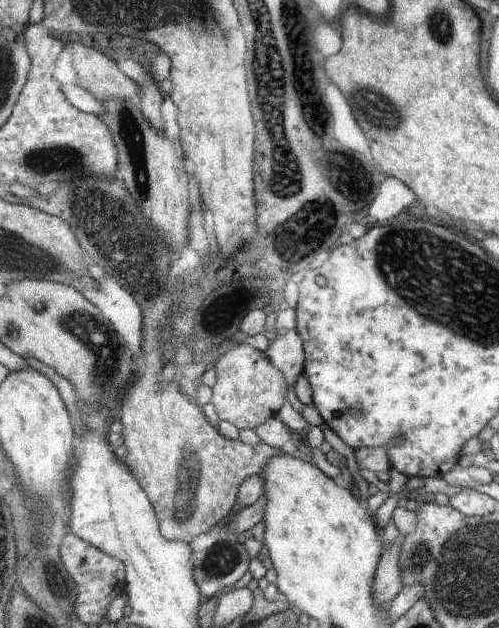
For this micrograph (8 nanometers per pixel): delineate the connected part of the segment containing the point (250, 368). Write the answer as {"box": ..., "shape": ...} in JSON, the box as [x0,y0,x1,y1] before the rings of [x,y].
{"box":[210,343,288,431],"shape":[[[234,343],[219,357],[214,369],[217,372],[217,381],[212,388],[213,397],[210,403],[213,403],[215,411],[222,421],[231,423],[236,431],[240,429],[255,430],[261,423],[265,423],[269,417],[278,417],[278,413],[285,403],[288,385],[283,373],[271,363],[269,357],[263,351],[254,349],[247,343]]]}

